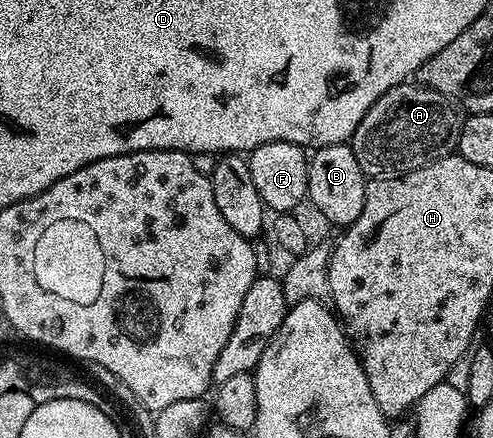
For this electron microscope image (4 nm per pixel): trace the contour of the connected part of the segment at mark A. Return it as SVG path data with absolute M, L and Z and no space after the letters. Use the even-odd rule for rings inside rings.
M413 81L387 89L359 121L351 146L359 169L367 177L400 177L454 154L459 145L463 115L447 96Z

